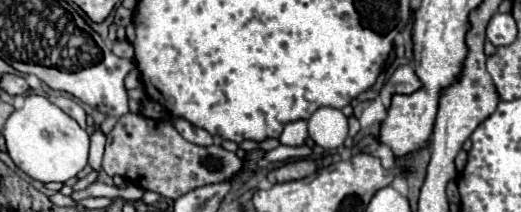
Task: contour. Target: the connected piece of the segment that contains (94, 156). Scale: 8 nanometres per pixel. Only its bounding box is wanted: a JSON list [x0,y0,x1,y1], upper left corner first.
[88,131,106,171]

